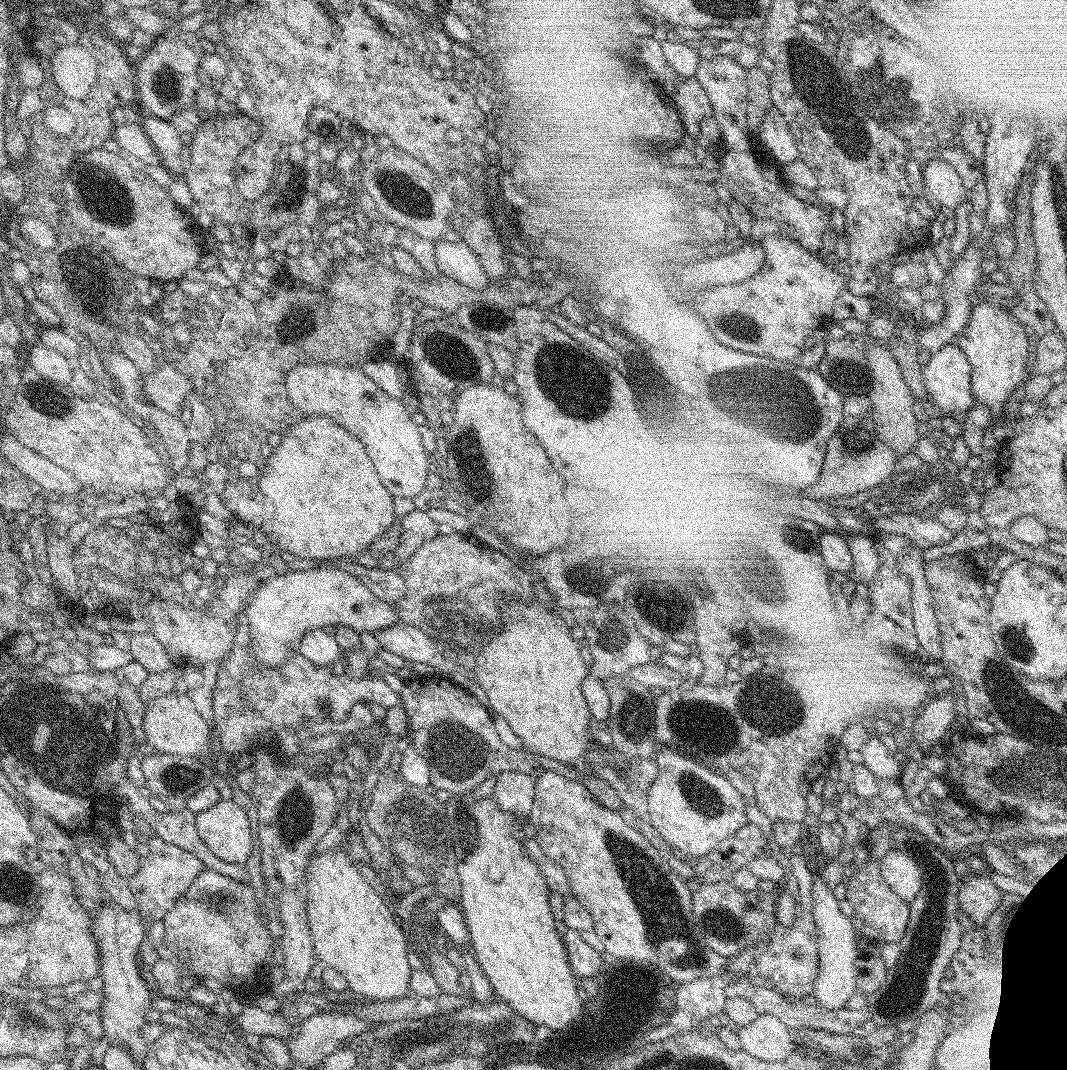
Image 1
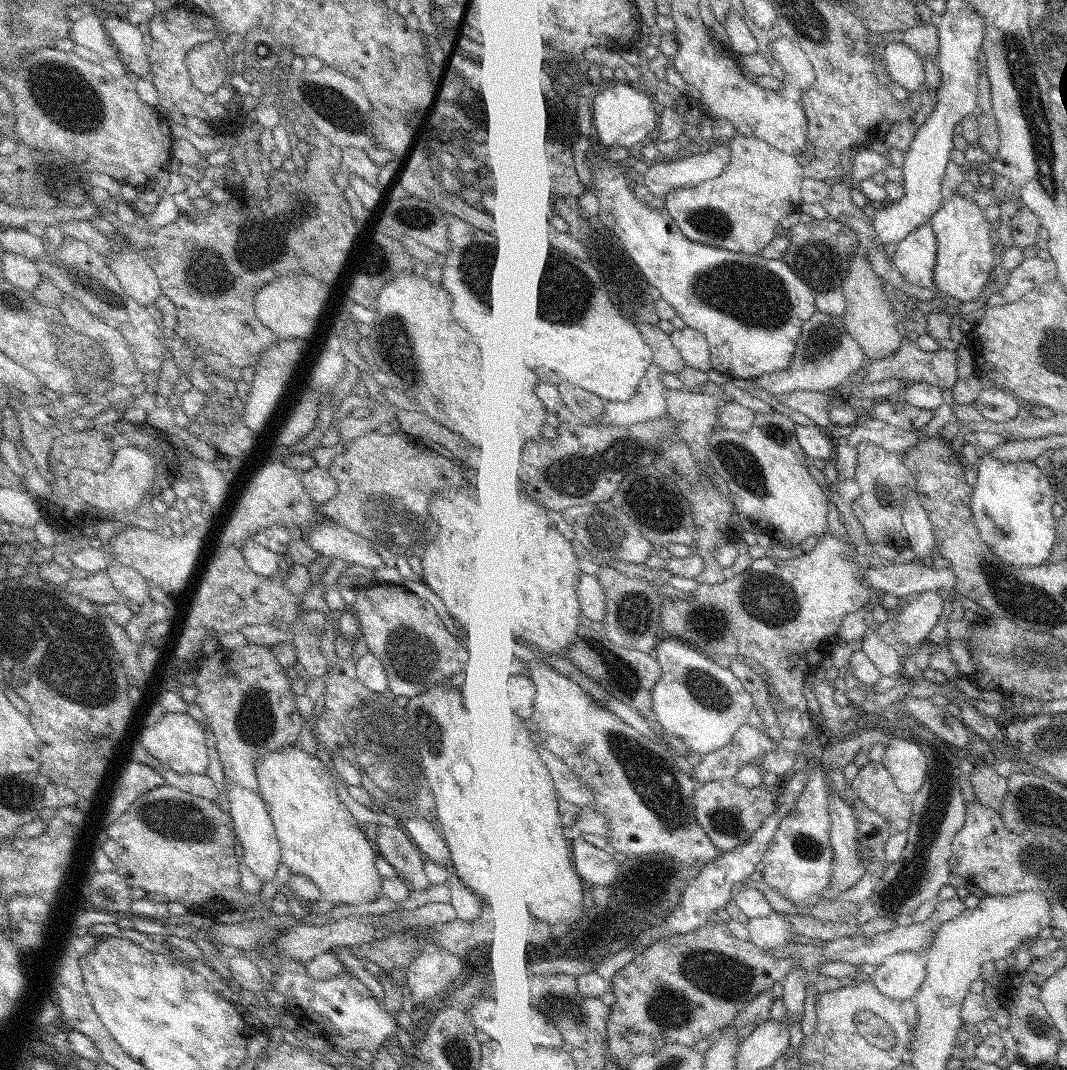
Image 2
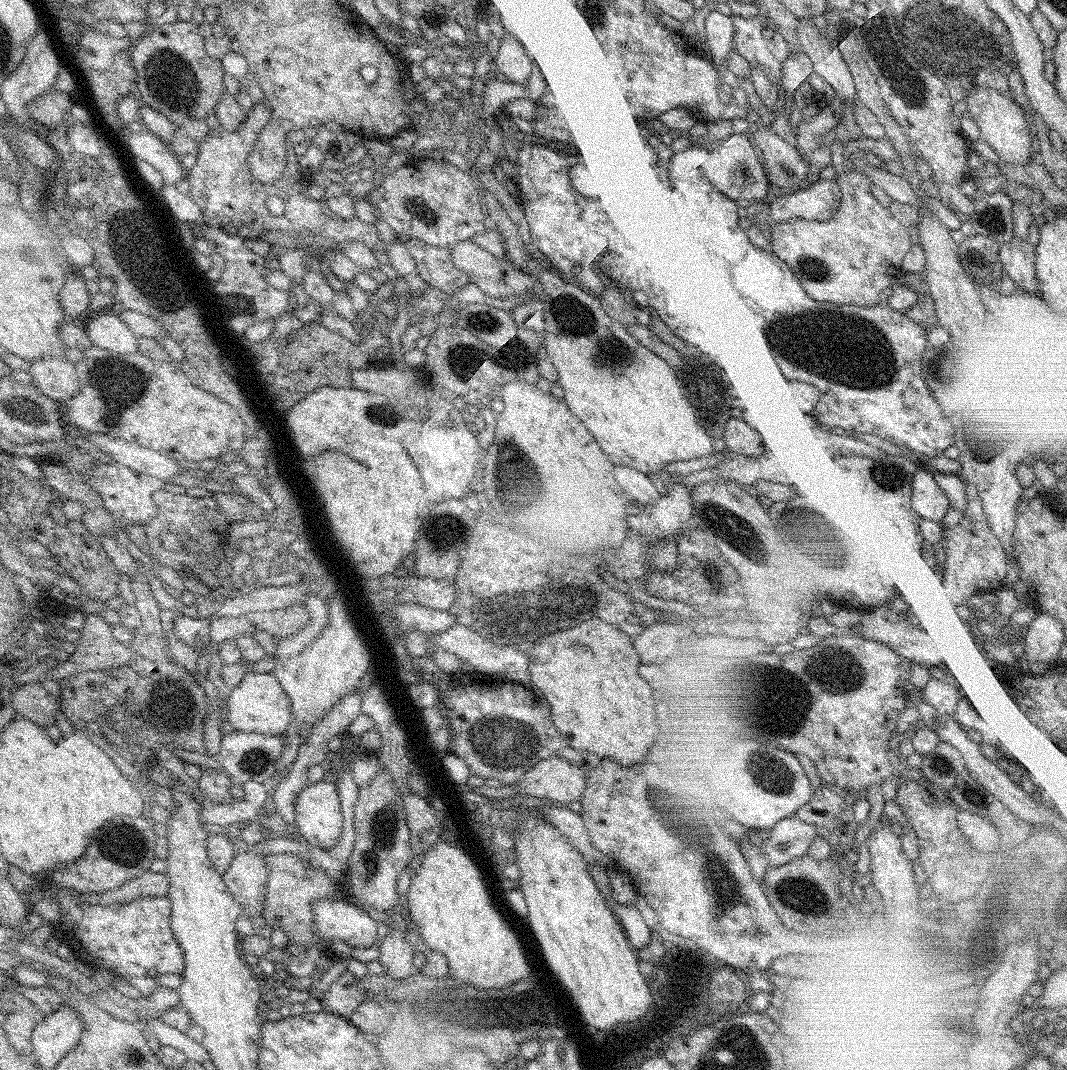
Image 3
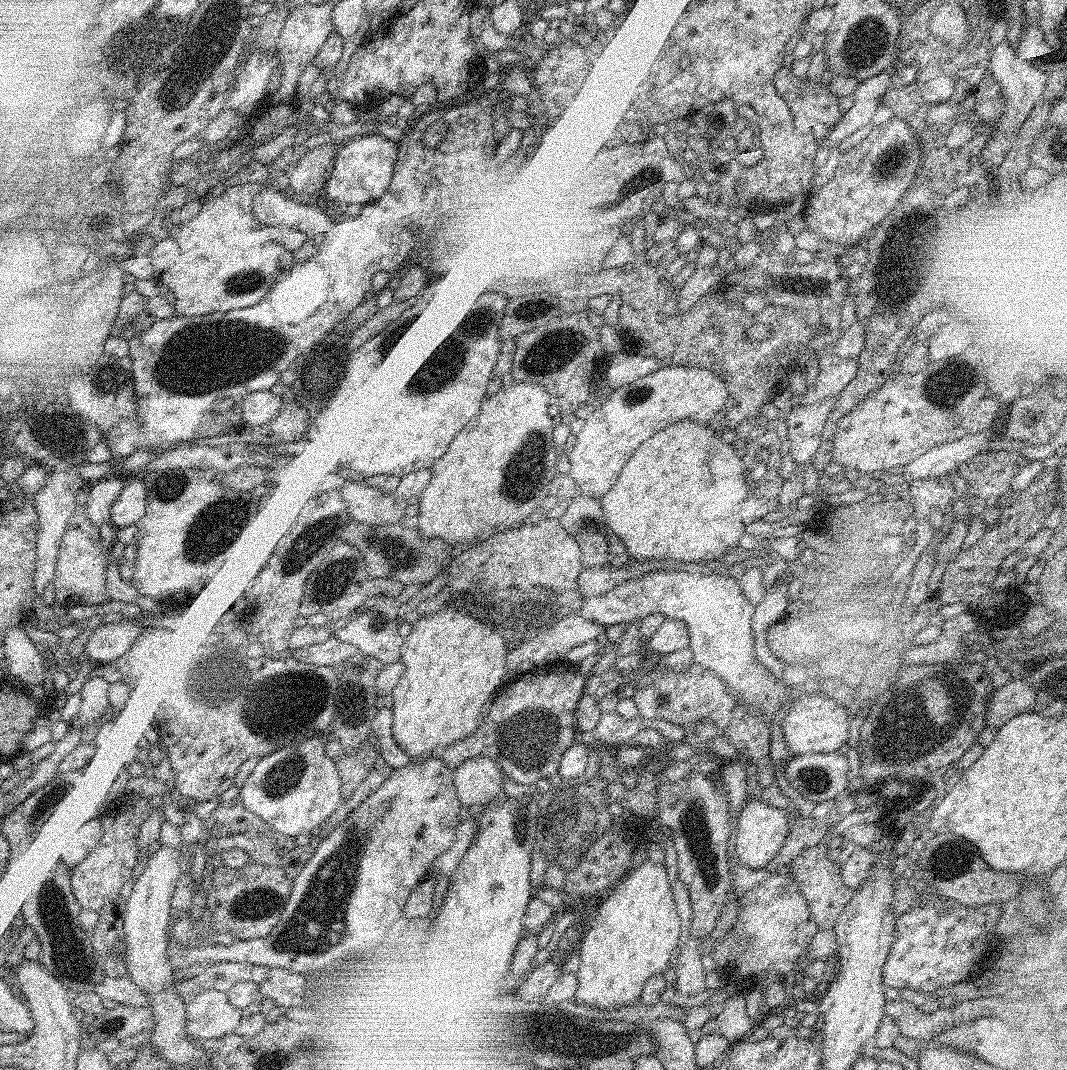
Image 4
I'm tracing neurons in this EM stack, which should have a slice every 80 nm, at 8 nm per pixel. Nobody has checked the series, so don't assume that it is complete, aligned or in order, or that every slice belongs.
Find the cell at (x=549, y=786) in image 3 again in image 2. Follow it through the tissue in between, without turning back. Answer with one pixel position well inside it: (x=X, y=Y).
(x=518, y=693)

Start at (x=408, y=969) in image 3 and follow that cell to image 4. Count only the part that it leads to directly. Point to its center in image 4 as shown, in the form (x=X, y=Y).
(x=690, y=978)

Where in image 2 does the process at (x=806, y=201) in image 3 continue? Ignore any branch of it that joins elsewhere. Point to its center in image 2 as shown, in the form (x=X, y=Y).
(x=662, y=178)

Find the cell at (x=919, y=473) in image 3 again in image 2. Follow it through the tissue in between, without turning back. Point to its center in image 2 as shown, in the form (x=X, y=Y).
(x=813, y=442)

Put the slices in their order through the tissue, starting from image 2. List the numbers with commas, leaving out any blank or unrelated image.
2, 1, 4, 3

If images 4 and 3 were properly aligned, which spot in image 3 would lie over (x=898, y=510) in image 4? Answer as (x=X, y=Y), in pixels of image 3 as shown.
(x=165, y=503)

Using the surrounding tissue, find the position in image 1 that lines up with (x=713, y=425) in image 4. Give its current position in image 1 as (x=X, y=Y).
(x=296, y=425)

